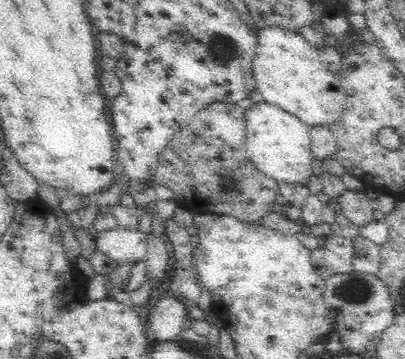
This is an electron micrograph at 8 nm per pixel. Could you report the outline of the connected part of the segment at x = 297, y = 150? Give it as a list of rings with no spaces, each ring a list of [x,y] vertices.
[[[266,102],[254,104],[245,112],[244,149],[248,159],[265,177],[278,185],[304,186],[313,176],[309,127],[298,118]]]

